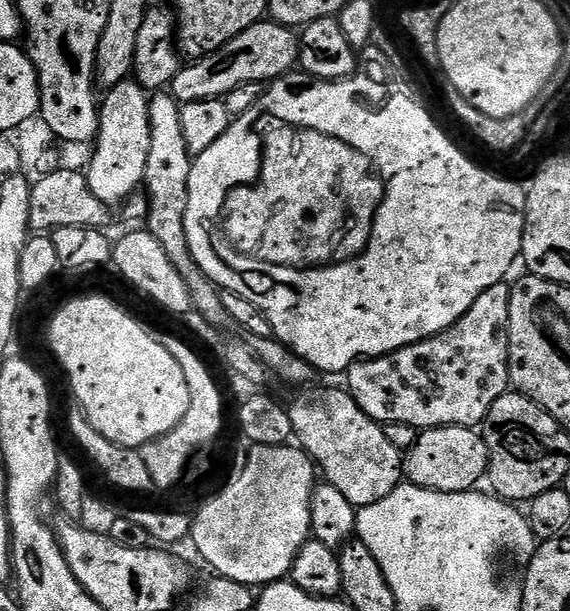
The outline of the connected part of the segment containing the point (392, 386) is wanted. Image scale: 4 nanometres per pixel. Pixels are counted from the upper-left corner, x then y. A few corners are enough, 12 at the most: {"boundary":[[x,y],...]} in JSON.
{"boundary":[[510,286],[356,361],[371,419],[477,427],[510,392]]}

